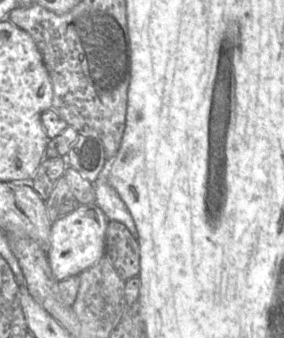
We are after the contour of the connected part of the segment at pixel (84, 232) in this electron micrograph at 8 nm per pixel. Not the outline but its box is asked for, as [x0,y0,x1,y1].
[47,204,109,281]

